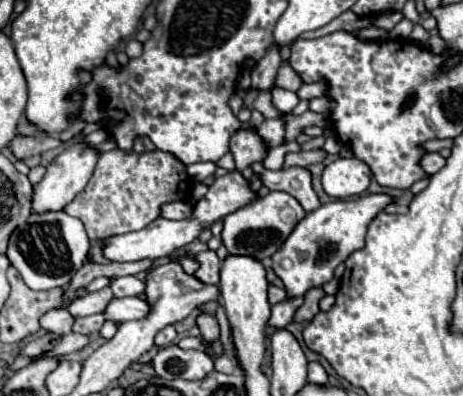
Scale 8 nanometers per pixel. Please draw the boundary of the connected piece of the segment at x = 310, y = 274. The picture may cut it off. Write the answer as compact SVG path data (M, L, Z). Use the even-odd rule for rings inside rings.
M366 194L354 200L332 200L322 204L318 210L306 214L290 236L284 240L278 252L272 254L272 270L284 282L284 288L290 296L288 302L272 306L272 316L268 320L274 328L284 328L292 322L292 312L296 304L300 304L302 296L310 288L320 288L324 282L332 280L338 264L346 262L348 256L360 248L364 248L364 236L370 220L384 208L384 204L392 202L386 194Z

